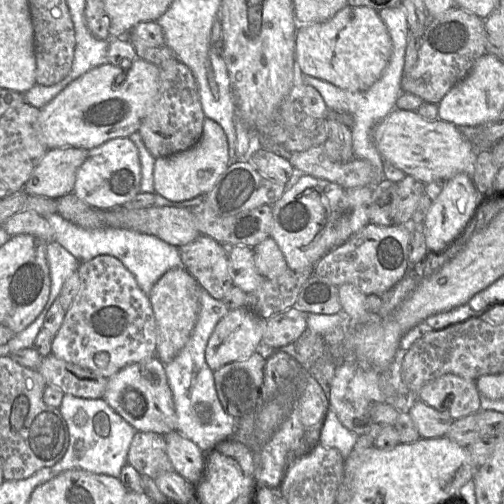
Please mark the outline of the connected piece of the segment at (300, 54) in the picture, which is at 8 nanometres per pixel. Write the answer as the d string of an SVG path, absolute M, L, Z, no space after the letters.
M346 5L327 21L306 26L298 24L295 52L303 74L327 81L343 90L359 92L370 88L382 75L392 52L392 40L378 11L366 6Z

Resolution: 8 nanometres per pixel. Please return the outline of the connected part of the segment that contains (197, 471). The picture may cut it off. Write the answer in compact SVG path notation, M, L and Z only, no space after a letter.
M178 431L164 436L173 470L196 486L202 479L202 450Z

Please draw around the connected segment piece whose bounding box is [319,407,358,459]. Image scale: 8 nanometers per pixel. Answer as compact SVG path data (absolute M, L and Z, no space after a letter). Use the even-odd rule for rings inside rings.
M328 411L320 433L320 445L326 448L338 449L344 459L352 452L358 435L348 430L338 419L335 411Z

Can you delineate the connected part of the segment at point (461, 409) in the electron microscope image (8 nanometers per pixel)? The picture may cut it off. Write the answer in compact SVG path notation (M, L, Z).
M444 374L425 384L415 396L437 411L449 413L455 421L481 410L476 380L455 374Z

